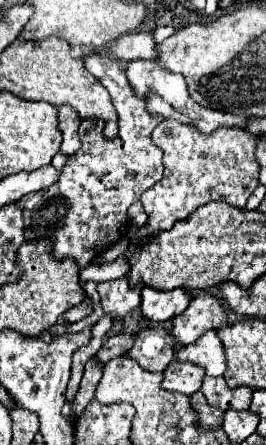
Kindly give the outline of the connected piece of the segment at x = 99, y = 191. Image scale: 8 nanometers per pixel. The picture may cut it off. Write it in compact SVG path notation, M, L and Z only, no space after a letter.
M86 54L84 66L110 92L118 117L118 134L106 138L102 134L102 120L82 120L78 132L82 148L68 156L60 180L48 190L32 192L20 200L26 222L26 240L50 238L54 244L54 258L74 258L82 268L126 236L130 226L126 210L140 200L144 190L160 182L162 150L152 142L152 130L164 120L148 114L144 98L136 98L120 60L104 54Z

